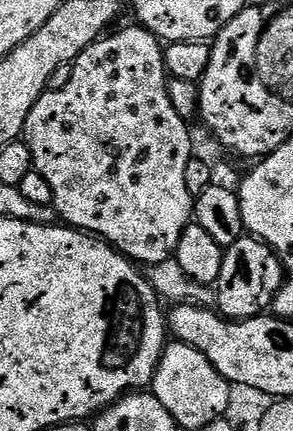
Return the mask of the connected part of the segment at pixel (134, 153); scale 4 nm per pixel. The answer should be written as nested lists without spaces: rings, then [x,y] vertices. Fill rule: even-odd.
[[[131,23],[128,29],[114,33],[100,37],[85,51],[81,51],[79,58],[71,65],[69,83],[65,83],[61,91],[48,89],[41,95],[41,99],[37,99],[33,111],[29,111],[29,119],[23,128],[22,140],[27,142],[29,151],[33,155],[34,172],[45,175],[49,187],[53,187],[53,208],[58,220],[72,229],[90,233],[106,241],[107,244],[118,249],[123,256],[130,257],[132,261],[146,267],[172,260],[185,227],[192,224],[193,198],[189,187],[185,187],[185,167],[189,167],[189,159],[193,155],[191,133],[187,130],[190,129],[188,122],[183,121],[181,115],[177,115],[177,107],[173,107],[173,99],[169,99],[167,90],[169,74],[163,62],[164,46],[159,38],[138,23]]]

